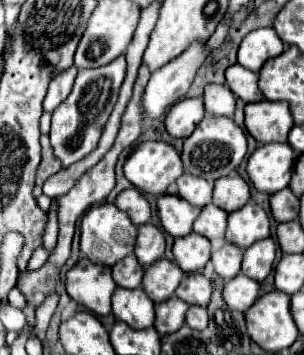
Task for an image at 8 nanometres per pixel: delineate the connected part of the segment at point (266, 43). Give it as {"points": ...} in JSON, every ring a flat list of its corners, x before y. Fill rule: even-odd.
{"points":[[257,28,249,32,239,46,239,64,251,72,259,72,261,66,283,52,283,42,273,28]]}

